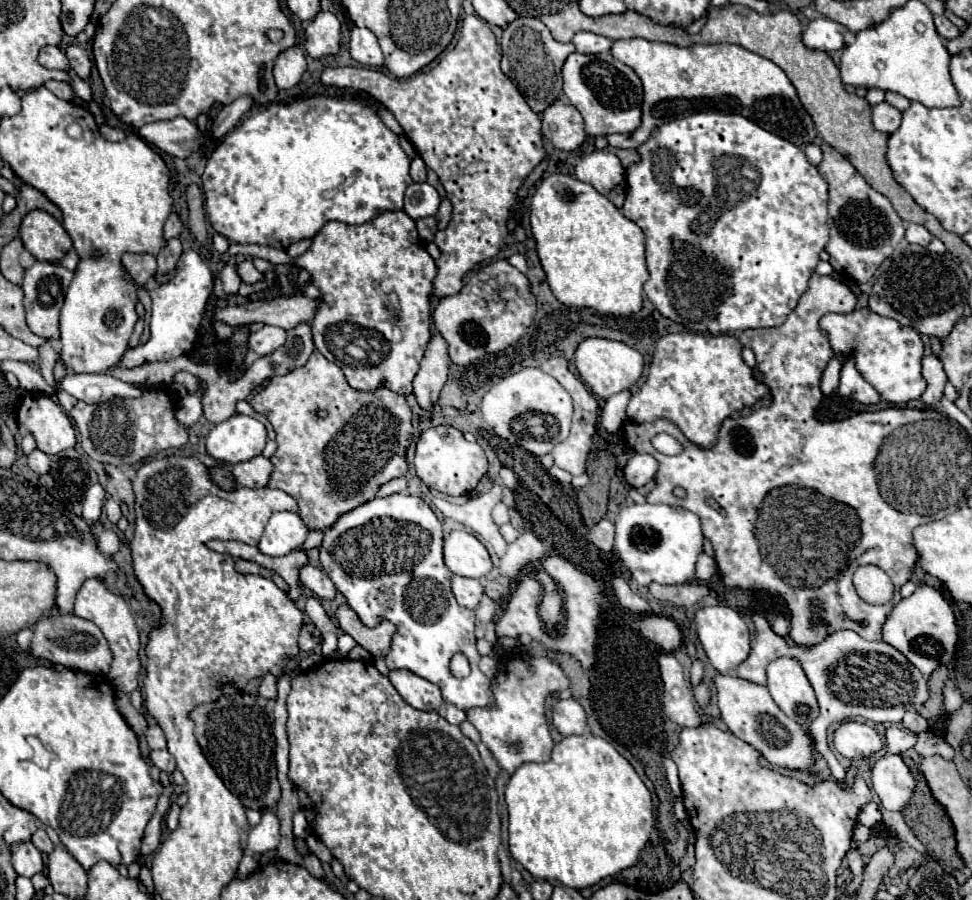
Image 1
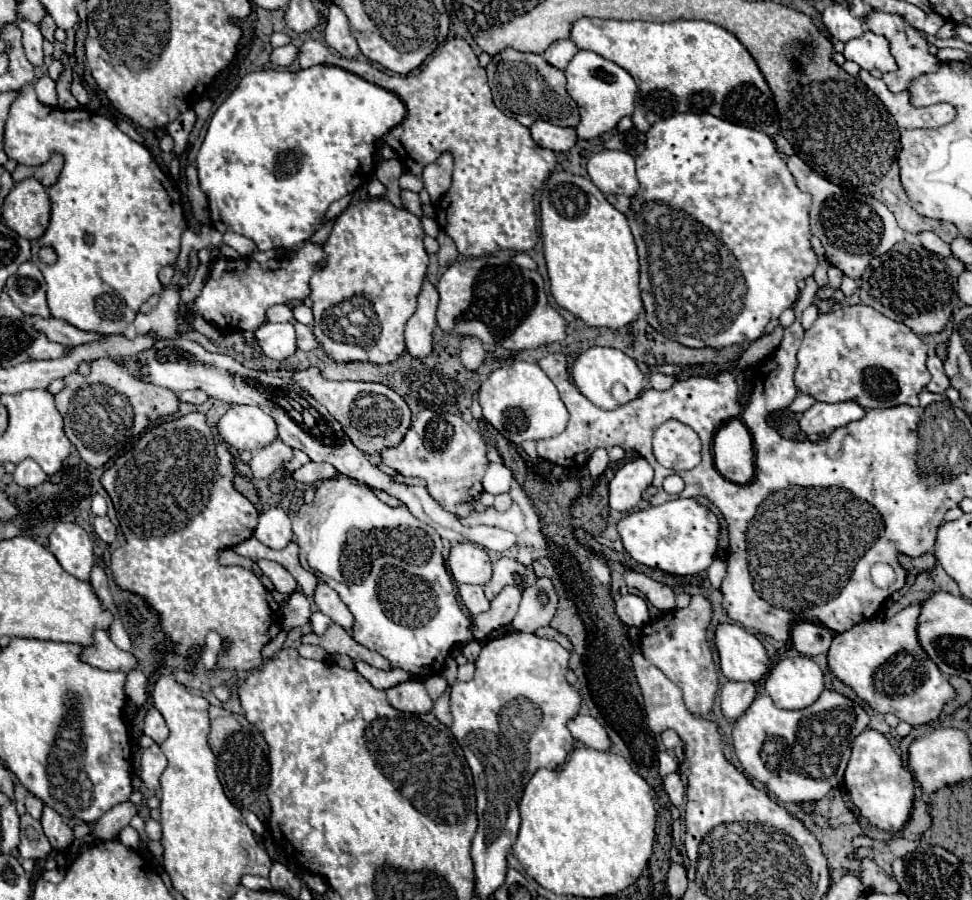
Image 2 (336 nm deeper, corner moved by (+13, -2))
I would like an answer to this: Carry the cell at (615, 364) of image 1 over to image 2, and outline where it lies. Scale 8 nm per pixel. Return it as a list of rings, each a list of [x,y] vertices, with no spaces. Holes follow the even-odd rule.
[[[590,347],[588,351],[580,353],[572,365],[572,377],[580,393],[600,409],[614,409],[636,399],[646,383],[636,361],[626,353],[610,347]]]

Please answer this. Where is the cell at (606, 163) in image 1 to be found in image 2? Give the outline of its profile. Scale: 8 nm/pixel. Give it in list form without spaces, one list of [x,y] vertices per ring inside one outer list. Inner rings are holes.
[[[600,151],[586,163],[590,181],[604,193],[618,193],[632,197],[638,189],[634,173],[634,159],[622,151]]]

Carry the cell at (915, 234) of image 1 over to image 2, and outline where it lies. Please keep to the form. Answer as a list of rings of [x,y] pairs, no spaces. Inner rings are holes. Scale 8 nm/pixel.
[[[930,231],[918,233],[916,239],[920,241],[922,247],[926,247],[928,251],[932,251],[932,253],[936,253],[936,255],[940,255],[940,257],[948,257],[948,255],[952,255],[952,253],[950,253],[950,245],[944,243],[938,235],[934,235],[934,233],[930,233]]]

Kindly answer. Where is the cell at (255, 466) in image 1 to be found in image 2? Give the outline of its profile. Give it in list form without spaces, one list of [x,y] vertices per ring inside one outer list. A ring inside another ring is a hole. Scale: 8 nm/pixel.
[[[276,439],[274,443],[252,453],[250,469],[254,479],[268,479],[274,471],[282,469],[282,465],[290,459],[292,459],[292,449],[284,445],[280,439]]]

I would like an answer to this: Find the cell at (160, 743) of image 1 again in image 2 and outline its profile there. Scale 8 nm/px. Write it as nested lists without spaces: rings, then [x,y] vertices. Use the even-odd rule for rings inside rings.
[[[150,709],[150,711],[146,713],[146,717],[144,717],[144,733],[150,735],[158,745],[166,741],[166,737],[168,737],[168,727],[166,727],[162,715],[160,715],[156,709]]]

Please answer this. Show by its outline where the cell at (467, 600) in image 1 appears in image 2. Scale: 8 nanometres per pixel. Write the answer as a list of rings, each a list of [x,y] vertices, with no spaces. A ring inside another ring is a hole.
[[[458,585],[458,593],[466,605],[466,609],[472,615],[478,615],[490,607],[490,603],[484,597],[484,591],[480,585]]]

